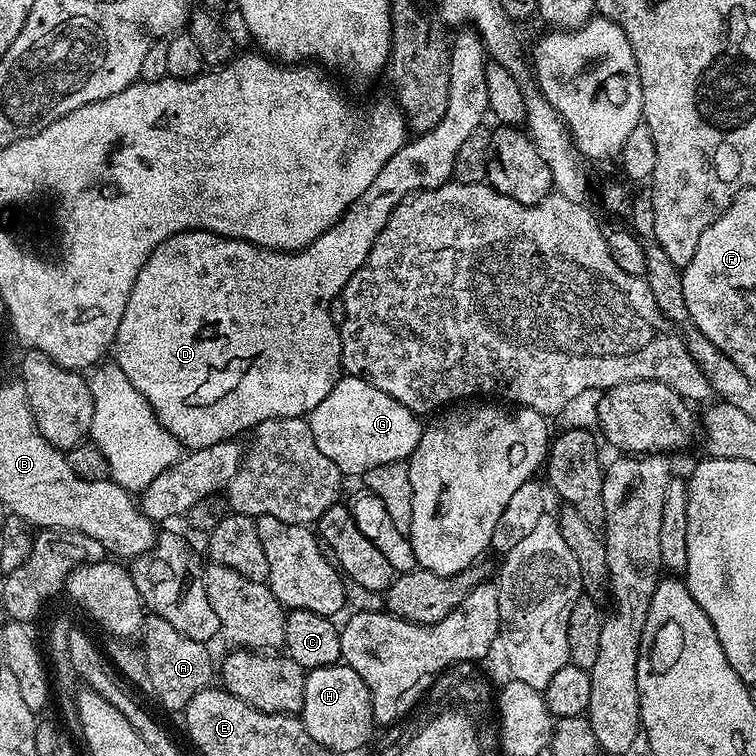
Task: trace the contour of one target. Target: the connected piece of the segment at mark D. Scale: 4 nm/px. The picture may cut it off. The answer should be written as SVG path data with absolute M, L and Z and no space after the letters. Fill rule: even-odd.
M460 30L450 44L450 82L448 83L448 105L446 114L429 132L423 132L411 137L382 166L378 178L370 182L370 186L349 208L342 214L342 218L326 234L319 236L314 242L310 242L308 248L301 252L276 252L272 248L259 248L257 244L251 244L245 240L232 240L229 236L219 236L213 232L179 232L166 242L162 242L146 258L142 270L138 270L138 278L134 278L134 290L130 290L130 298L126 302L126 310L122 314L122 322L116 331L116 342L114 345L114 362L130 378L134 390L146 398L146 402L154 410L158 422L168 433L174 437L185 449L195 450L214 446L223 440L236 440L239 432L251 433L262 422L273 420L274 418L294 418L295 416L307 417L330 394L330 390L342 375L342 365L340 362L340 329L337 321L332 321L332 303L337 303L338 297L343 293L346 282L350 282L352 275L366 262L378 234L382 234L382 226L394 214L394 210L404 201L407 196L414 192L426 188L436 188L440 184L447 184L453 179L454 158L458 154L458 149L462 147L462 142L474 134L476 128L485 123L488 112L488 99L486 98L486 53L484 51L484 41L472 30Z

